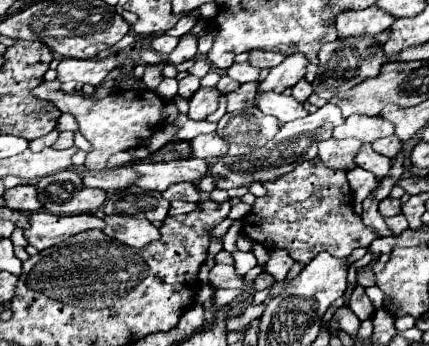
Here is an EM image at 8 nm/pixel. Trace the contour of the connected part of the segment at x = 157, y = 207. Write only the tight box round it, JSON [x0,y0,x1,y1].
[103,187,169,221]

